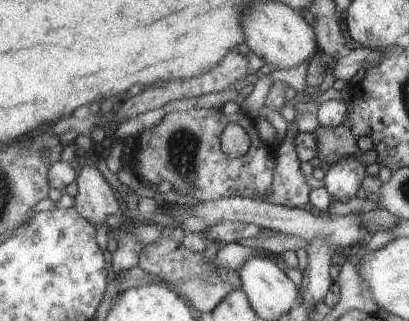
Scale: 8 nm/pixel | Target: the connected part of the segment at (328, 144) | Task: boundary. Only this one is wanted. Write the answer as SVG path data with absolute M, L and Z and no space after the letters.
M340 124L335 128L325 128L319 125L314 130L317 133L317 157L329 166L344 158L359 160L366 167L377 161L376 151L363 152L357 146L357 137L351 129Z

